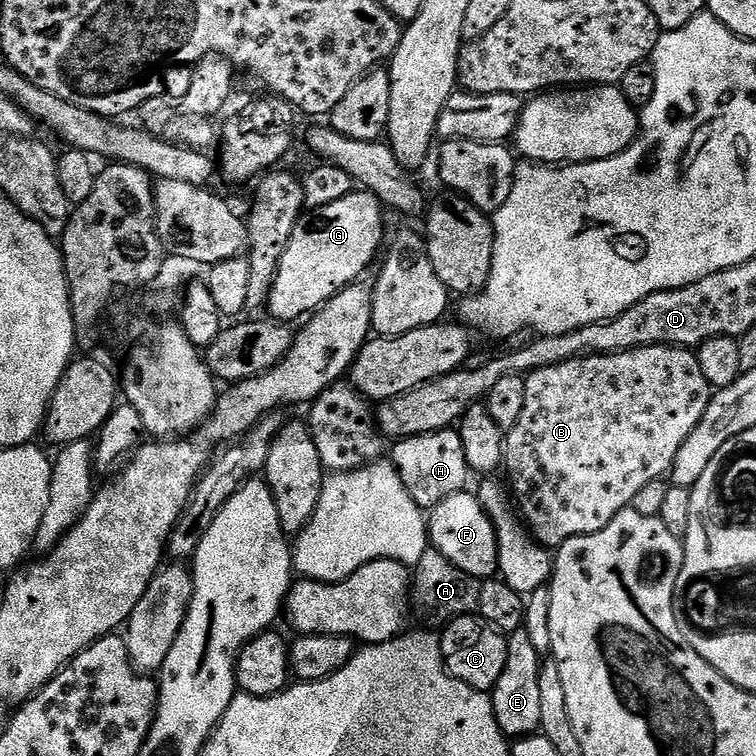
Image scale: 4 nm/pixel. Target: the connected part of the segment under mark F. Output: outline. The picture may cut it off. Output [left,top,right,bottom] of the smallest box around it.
[428,491,499,578]

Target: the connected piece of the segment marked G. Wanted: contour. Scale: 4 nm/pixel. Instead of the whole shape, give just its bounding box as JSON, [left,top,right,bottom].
[266,190,386,322]

